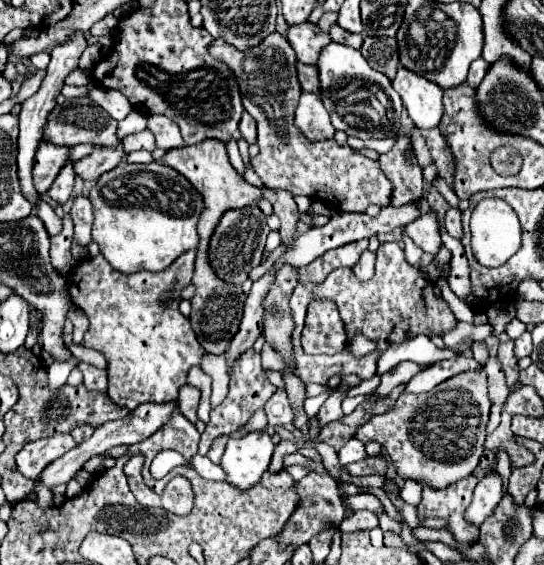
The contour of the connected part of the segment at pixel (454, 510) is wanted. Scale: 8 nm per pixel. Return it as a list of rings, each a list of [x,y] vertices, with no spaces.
[[[468,475],[466,479],[460,479],[446,489],[424,487],[422,503],[418,505],[420,521],[424,521],[428,517],[446,519],[448,531],[456,537],[456,541],[460,541],[460,543],[478,541],[478,527],[466,523],[466,519],[464,519],[464,511],[466,511],[468,503],[472,501],[472,491],[474,491],[476,483],[478,483],[478,479],[474,475]]]

